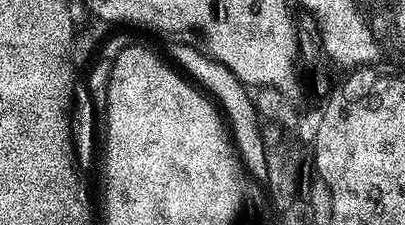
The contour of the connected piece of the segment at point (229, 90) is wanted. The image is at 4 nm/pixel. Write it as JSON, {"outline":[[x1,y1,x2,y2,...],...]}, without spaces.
{"outline":[[178,42,171,46,168,56,181,71,184,71,219,104,223,115,227,118,233,145,247,175,249,172,254,179,260,181,260,184,267,183,265,135,251,91,225,65,208,55,203,49,200,50,190,44]]}

